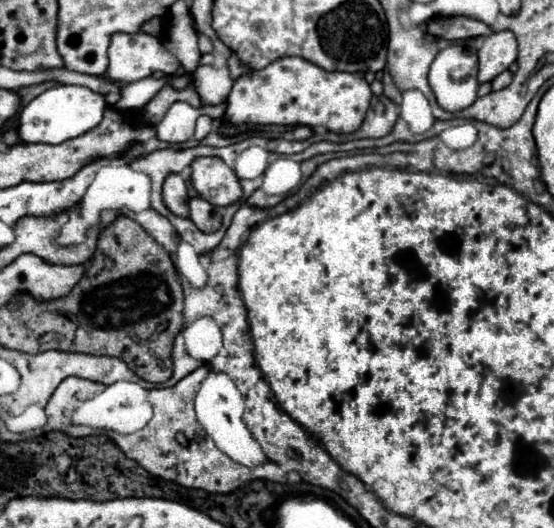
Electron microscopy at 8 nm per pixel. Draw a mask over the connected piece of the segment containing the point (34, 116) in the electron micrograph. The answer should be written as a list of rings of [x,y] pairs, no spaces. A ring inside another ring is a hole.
[[[57,85],[47,89],[39,97],[35,97],[27,107],[23,107],[21,125],[17,133],[25,143],[57,145],[97,127],[103,119],[105,109],[107,109],[107,101],[103,93],[97,93],[79,85]]]

